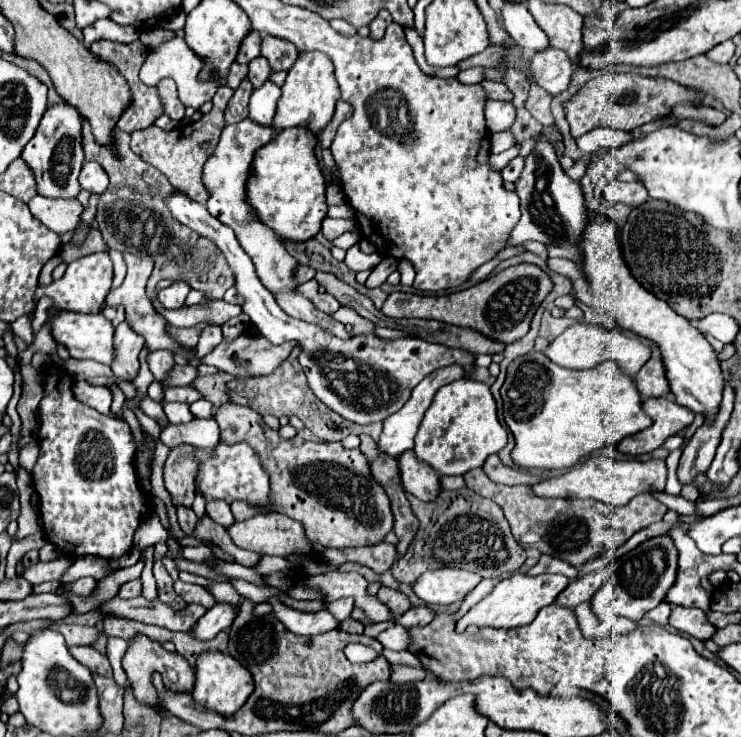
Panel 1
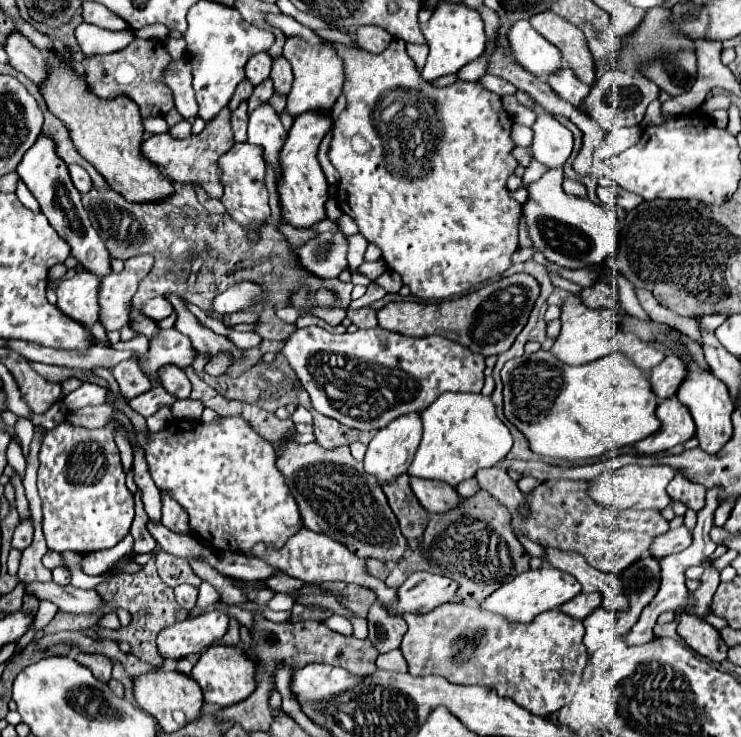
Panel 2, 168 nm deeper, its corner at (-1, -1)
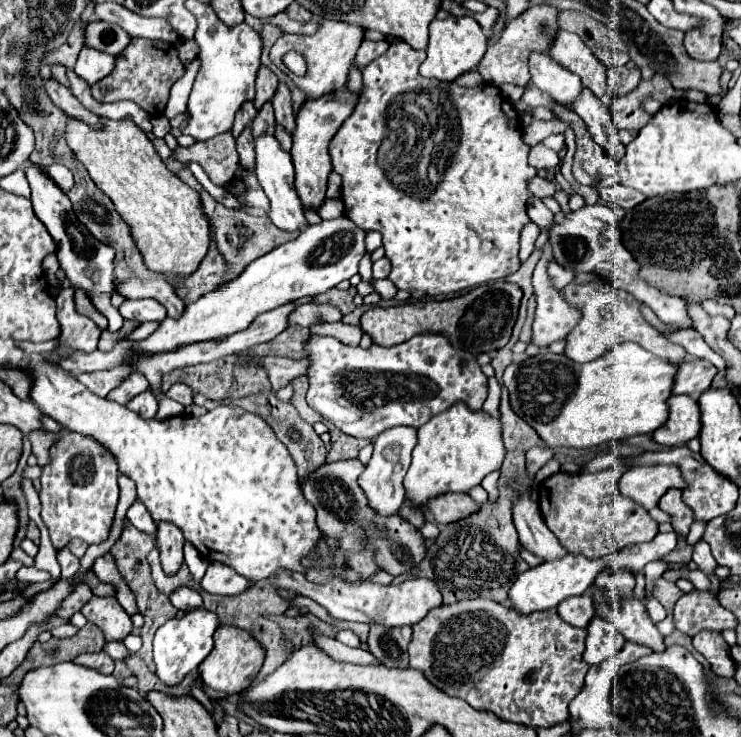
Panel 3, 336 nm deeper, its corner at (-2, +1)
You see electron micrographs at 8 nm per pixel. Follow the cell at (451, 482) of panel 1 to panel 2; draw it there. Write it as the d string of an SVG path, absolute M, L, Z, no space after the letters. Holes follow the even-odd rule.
M465 479L463 483L459 483L455 487L455 491L461 495L461 497L471 497L475 491L479 491L479 485L475 479Z

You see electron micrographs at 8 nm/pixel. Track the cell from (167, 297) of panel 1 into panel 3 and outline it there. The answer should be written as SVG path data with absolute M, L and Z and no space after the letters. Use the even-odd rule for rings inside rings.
M136 299L136 301L124 301L118 307L120 315L128 321L136 321L136 323L144 323L144 321L160 321L166 317L164 305L156 303L154 299Z

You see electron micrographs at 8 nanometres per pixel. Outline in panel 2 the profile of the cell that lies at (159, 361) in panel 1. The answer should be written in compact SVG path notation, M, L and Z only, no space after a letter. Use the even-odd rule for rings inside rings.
M165 365L165 367L159 369L159 379L161 379L161 385L169 393L177 395L179 399L187 399L189 397L191 383L189 383L189 379L187 379L183 369L179 369L175 365Z

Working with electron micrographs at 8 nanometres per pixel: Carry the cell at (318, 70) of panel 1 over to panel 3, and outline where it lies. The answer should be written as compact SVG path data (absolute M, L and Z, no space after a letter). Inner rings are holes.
M318 19L318 29L314 35L282 35L270 49L270 61L282 71L286 73L292 83L302 89L310 99L316 99L320 95L326 95L326 93L334 93L334 91L340 91L346 87L346 81L348 81L348 71L350 71L350 65L354 61L354 55L364 39L364 29L360 25L354 25L354 23L344 23L344 21L332 21L332 19ZM288 51L300 51L304 57L306 57L306 63L308 63L308 71L304 77L296 77L294 73L290 73L284 63L282 63L282 57L284 53Z

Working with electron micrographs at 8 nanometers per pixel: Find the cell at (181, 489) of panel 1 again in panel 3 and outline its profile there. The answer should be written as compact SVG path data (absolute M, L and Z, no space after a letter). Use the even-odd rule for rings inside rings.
M160 523L156 531L156 539L158 539L160 563L162 563L164 573L176 575L184 563L184 555L182 555L184 537L180 535L180 529L172 527L170 523Z

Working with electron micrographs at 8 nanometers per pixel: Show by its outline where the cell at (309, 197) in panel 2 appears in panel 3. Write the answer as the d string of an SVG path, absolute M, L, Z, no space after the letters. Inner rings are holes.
M348 89L336 91L336 95L322 95L318 99L308 99L298 115L296 115L296 131L292 133L292 163L296 169L296 191L306 209L318 209L324 203L326 181L332 171L328 143L340 129L340 125L352 115L358 103L358 95L350 93Z

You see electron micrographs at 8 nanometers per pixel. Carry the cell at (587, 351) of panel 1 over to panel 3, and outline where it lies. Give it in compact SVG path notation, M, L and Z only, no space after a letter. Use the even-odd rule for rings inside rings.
M598 279L598 281L584 283L584 285L570 283L564 289L564 297L572 305L580 307L580 311L582 311L582 317L580 317L578 325L566 337L566 357L570 357L572 361L578 361L578 363L594 361L600 355L604 355L606 351L610 351L616 343L624 343L624 341L634 341L640 347L648 349L650 353L654 353L654 355L658 355L662 359L668 359L672 363L680 363L684 359L684 355L686 355L682 345L672 343L666 335L658 333L642 317L640 303L628 291L622 291L618 287L612 287L606 281Z

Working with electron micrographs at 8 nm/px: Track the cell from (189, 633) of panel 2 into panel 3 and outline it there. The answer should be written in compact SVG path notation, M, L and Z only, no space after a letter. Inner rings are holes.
M206 609L188 611L182 619L166 621L154 635L154 661L156 661L156 675L168 687L178 685L188 673L198 669L198 665L210 655L214 649L212 635L218 627L216 615Z

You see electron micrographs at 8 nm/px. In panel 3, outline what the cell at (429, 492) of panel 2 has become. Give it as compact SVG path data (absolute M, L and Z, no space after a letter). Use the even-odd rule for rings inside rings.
M448 493L432 499L432 503L428 503L428 511L438 525L448 525L474 515L480 511L480 505L466 493Z

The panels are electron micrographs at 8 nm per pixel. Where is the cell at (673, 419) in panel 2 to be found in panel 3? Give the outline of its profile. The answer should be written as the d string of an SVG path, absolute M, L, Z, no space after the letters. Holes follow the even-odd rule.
M672 395L668 399L670 417L654 433L654 441L664 447L684 445L700 433L700 407L698 399L692 395Z

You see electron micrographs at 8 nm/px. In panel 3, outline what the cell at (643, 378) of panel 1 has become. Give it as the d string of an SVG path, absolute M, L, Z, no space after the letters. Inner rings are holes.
M694 359L694 361L686 361L678 365L678 373L676 373L676 383L674 383L674 393L686 393L686 395L694 395L698 397L700 393L704 393L714 375L718 373L718 369L704 361L704 359Z

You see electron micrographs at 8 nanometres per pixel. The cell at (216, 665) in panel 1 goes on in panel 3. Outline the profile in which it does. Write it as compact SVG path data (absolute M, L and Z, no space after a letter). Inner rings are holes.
M220 625L218 631L214 633L214 649L204 663L200 663L200 679L202 679L202 689L212 701L220 701L222 697L242 693L248 689L258 675L260 667L264 663L264 649L262 645L252 637L252 633L234 627L234 625Z

